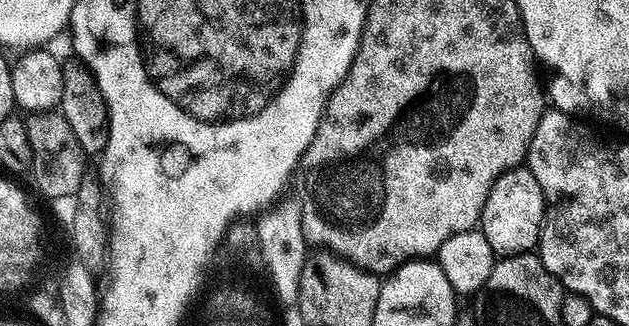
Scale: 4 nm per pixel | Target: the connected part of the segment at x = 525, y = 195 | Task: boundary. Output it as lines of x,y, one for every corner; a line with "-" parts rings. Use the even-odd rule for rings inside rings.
527,168
505,170
491,184
491,192
487,192
487,204
483,204
483,212
479,229
487,236
487,244
498,255
508,256
532,251
541,241
541,225
545,219
545,197
539,188
539,180

